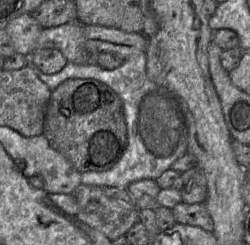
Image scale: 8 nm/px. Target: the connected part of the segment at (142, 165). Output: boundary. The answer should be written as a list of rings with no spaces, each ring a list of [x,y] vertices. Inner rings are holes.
[[[135,52],[126,58],[116,69],[107,70],[98,64],[79,65],[67,62],[64,68],[54,74],[45,74],[29,61],[27,66],[31,67],[39,79],[52,91],[59,84],[69,78],[86,78],[97,80],[110,87],[121,99],[127,126],[127,146],[120,160],[108,171],[85,171],[80,173],[82,183],[99,187],[118,187],[127,189],[132,182],[142,179],[156,180],[165,171],[171,169],[172,164],[187,154],[190,133],[190,112],[184,111],[177,98],[166,88],[156,84],[149,79],[146,72],[146,53]]]

